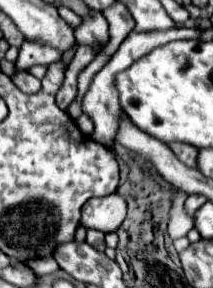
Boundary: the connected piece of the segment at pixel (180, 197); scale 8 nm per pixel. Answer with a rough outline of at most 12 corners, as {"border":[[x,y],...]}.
{"border":[[175,190],[169,236],[171,240],[187,236],[193,218],[183,210],[185,192]]}

